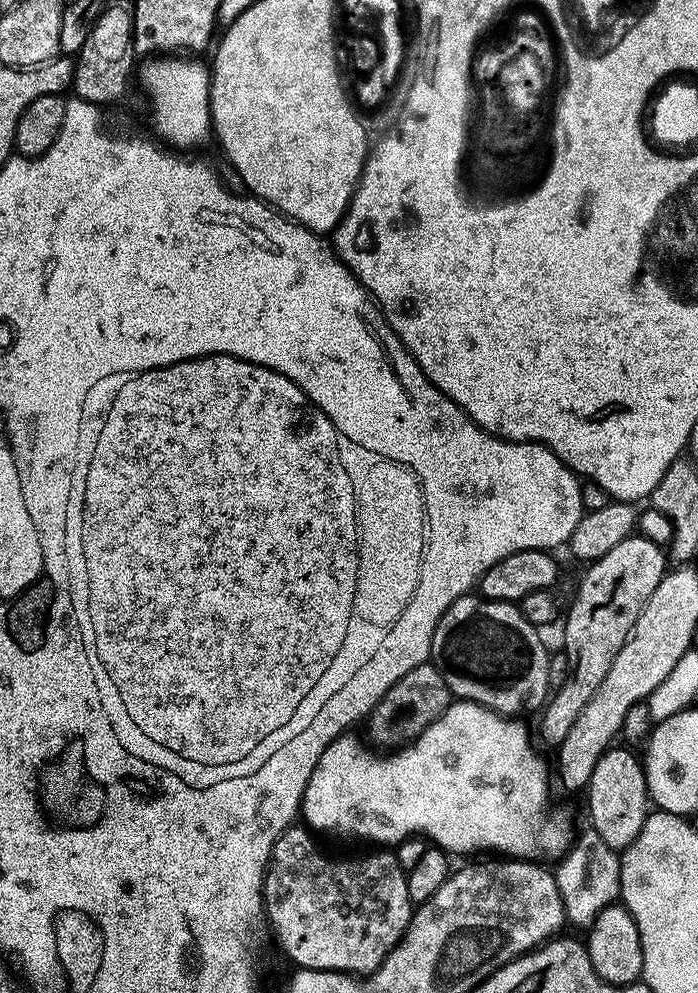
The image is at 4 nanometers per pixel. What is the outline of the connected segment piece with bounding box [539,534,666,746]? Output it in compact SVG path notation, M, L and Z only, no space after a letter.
M633 534L585 567L588 569L576 588L576 597L564 620L562 651L567 654L571 668L566 686L555 689L539 713L541 745L558 746L566 734L570 734L570 726L574 726L578 714L582 714L586 702L594 698L594 690L602 686L602 678L606 678L618 650L627 642L650 594L654 594L658 582L662 582L666 571L664 560L666 564L666 552L661 545Z

